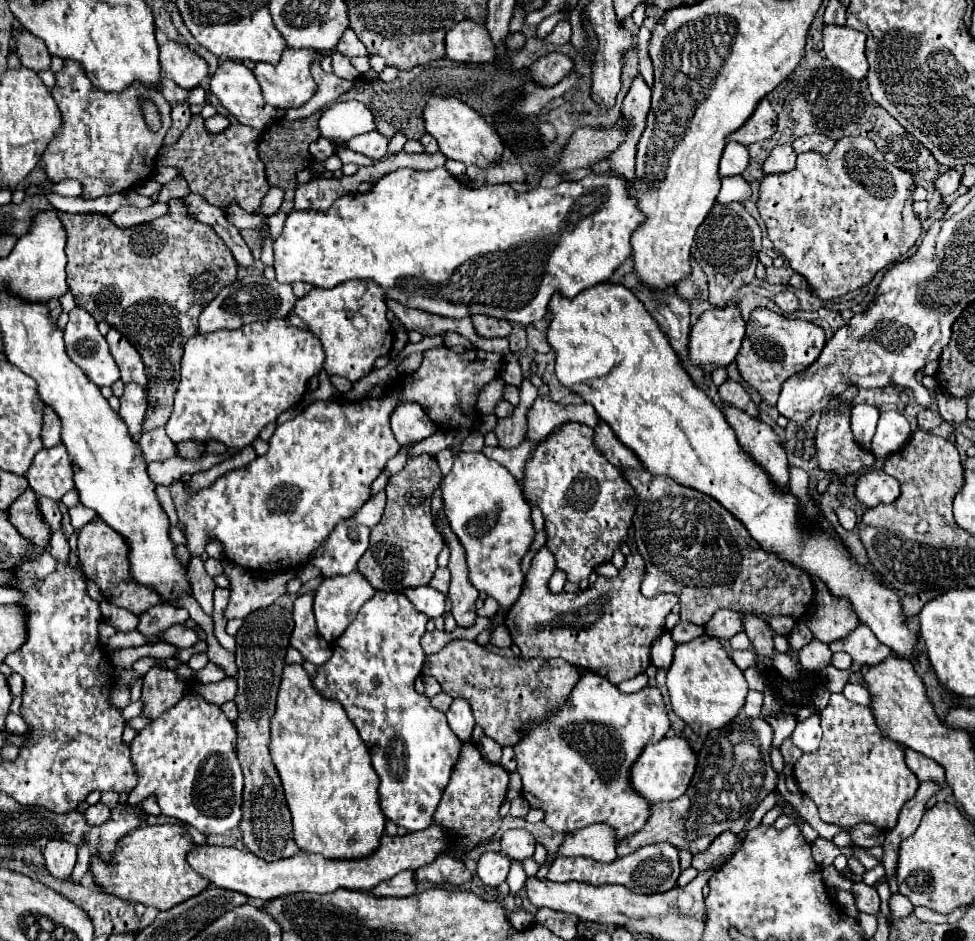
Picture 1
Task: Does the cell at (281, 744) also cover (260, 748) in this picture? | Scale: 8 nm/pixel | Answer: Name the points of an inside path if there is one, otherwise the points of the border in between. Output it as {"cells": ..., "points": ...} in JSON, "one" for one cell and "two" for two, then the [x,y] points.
{"cells":"two","points":[[279,690],[276,700],[276,711],[270,722],[270,754],[272,762],[274,762],[274,766],[276,766],[276,770],[282,779],[286,799]]}

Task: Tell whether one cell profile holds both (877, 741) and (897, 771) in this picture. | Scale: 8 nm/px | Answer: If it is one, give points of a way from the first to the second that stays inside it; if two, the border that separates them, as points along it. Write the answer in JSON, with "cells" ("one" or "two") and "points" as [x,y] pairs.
{"cells":"one","points":[[887,755],[894,770]]}

